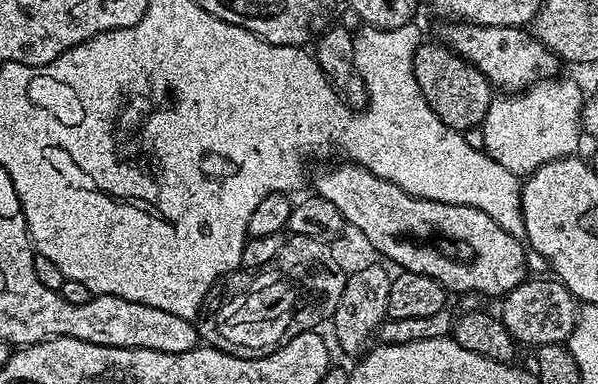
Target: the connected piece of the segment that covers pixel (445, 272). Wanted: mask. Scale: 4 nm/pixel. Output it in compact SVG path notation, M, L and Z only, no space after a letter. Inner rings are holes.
M341 164L345 165L318 175L316 196L331 199L345 222L359 227L370 239L375 253L386 262L394 261L398 270L434 277L450 294L494 299L504 297L520 281L526 280L526 246L503 231L491 215L475 207L412 197L362 165Z

